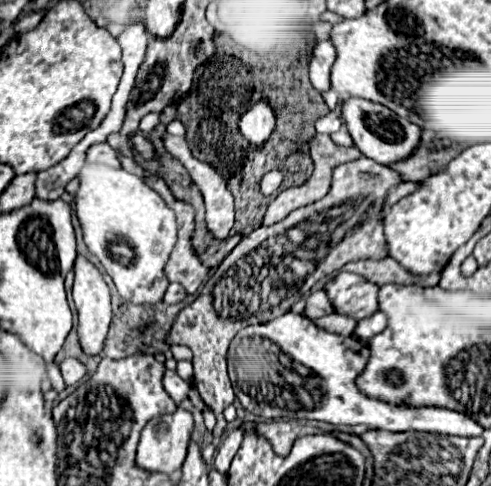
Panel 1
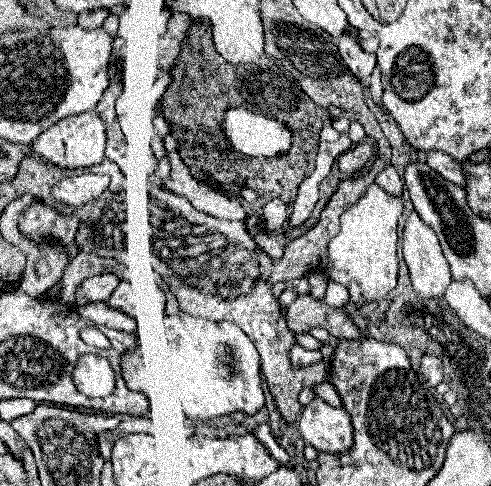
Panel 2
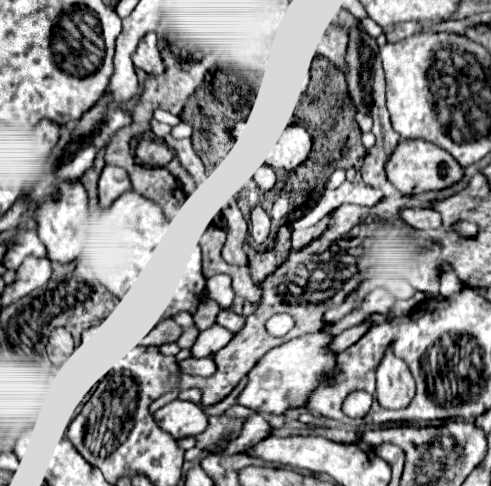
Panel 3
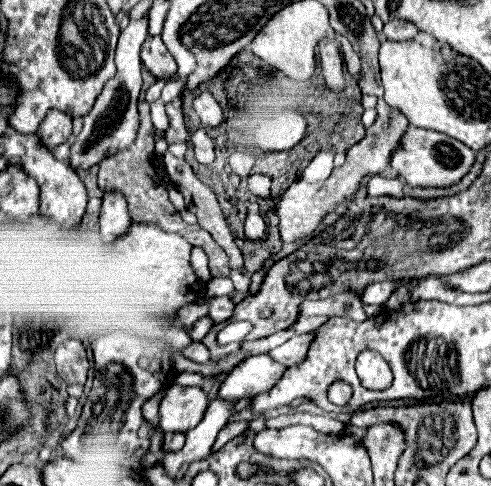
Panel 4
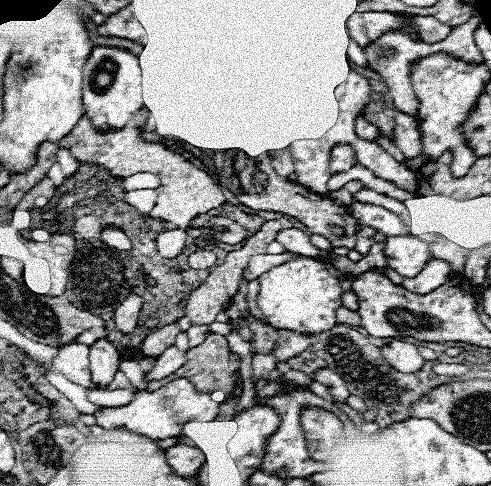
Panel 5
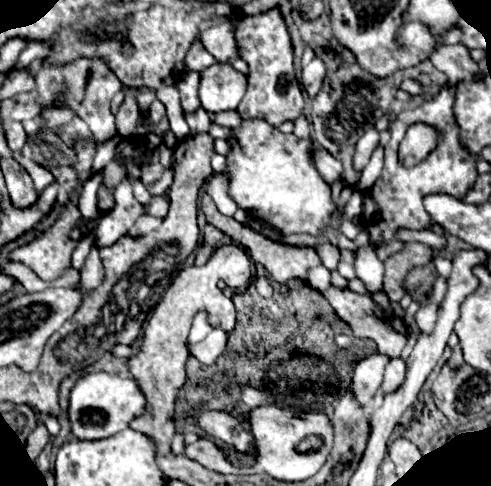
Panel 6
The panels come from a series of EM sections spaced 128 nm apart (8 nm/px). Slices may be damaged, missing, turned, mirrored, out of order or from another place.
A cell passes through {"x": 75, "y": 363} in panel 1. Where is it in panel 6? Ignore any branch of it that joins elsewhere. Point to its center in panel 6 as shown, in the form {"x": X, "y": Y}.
{"x": 311, "y": 78}

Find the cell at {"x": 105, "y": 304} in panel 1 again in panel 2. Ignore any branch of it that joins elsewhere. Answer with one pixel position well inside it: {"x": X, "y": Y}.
{"x": 428, "y": 270}

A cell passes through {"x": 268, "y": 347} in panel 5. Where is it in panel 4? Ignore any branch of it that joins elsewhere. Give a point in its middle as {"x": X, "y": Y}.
{"x": 135, "y": 176}

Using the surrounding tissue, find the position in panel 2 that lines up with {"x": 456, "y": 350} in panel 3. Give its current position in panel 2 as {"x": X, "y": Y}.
{"x": 32, "y": 345}

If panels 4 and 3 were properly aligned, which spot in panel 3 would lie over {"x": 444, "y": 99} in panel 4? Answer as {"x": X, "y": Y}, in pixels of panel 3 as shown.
{"x": 448, "y": 110}

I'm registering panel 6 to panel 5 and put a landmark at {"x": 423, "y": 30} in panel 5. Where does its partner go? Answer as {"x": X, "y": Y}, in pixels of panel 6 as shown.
{"x": 9, "y": 117}

